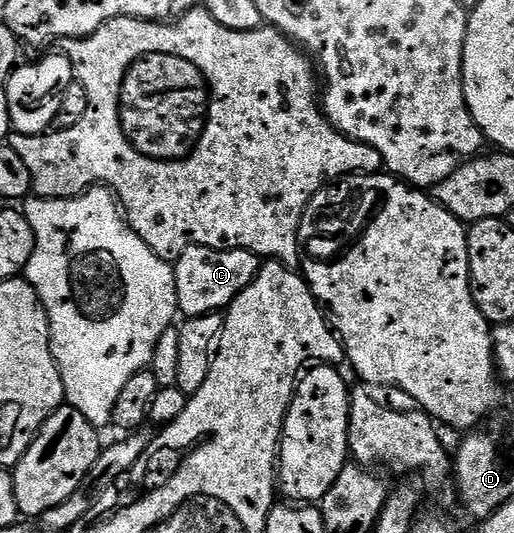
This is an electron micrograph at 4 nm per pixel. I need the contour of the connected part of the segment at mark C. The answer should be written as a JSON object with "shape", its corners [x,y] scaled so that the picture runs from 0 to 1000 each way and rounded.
{"shape":[[[370,458],[337,490],[340,505],[340,550],[348,568],[346,583],[358,595],[397,593],[409,585],[432,587],[496,527],[508,501],[506,482],[488,475],[486,465],[401,465]]]}

